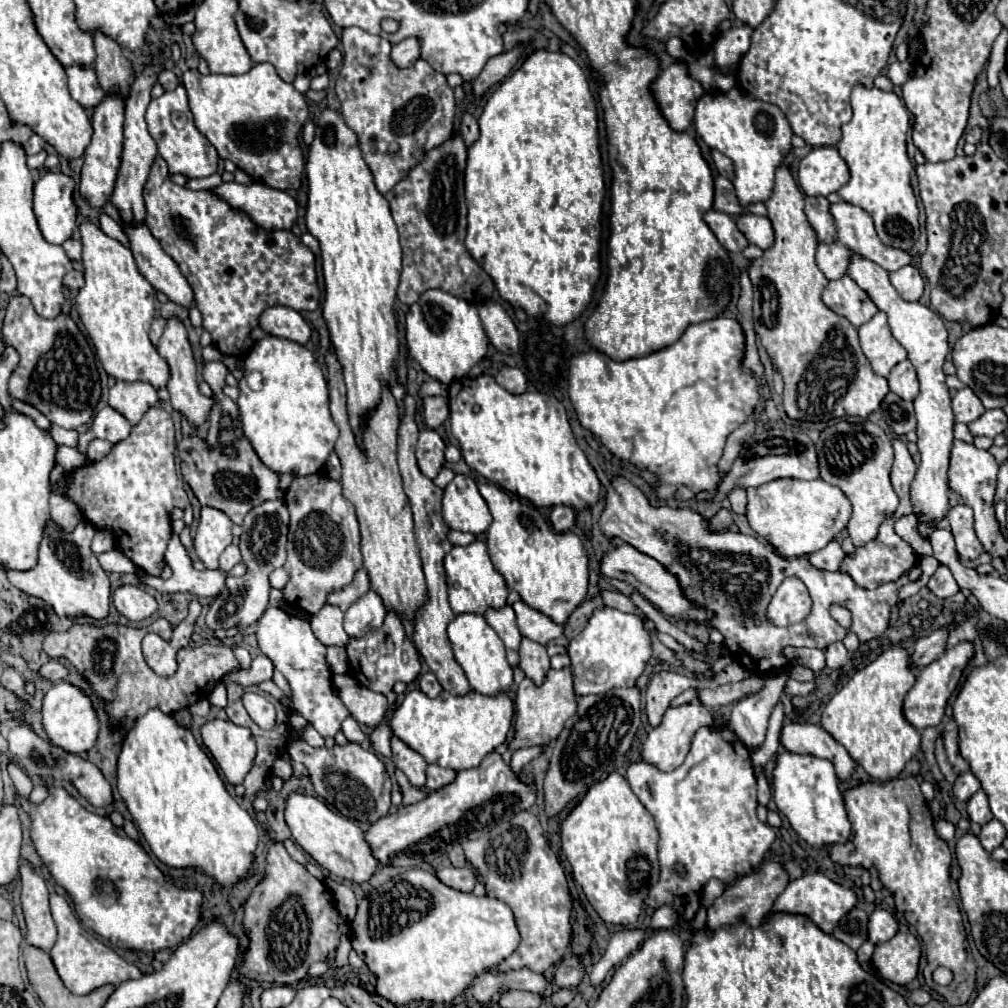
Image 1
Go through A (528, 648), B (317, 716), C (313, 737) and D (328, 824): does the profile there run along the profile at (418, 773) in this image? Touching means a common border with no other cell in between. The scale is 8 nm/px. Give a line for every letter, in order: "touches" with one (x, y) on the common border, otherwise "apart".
A: apart
B: apart
C: apart
D: apart

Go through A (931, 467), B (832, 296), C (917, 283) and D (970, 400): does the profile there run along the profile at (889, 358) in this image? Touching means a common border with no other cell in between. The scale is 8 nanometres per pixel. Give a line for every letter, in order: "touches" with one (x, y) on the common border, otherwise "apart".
A: touches (893, 334)
B: touches (867, 320)
C: apart
D: apart

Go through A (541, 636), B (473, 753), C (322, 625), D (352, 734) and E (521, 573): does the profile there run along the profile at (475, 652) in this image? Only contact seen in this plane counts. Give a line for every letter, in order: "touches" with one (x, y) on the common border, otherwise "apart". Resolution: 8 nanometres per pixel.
A: apart
B: touches (489, 695)
C: apart
D: apart
E: apart

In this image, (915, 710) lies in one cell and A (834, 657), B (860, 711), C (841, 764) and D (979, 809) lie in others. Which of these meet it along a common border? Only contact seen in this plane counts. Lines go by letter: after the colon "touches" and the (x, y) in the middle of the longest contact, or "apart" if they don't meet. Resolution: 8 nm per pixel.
A: apart
B: touches (903, 702)
C: apart
D: apart

